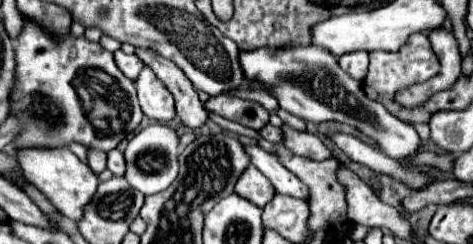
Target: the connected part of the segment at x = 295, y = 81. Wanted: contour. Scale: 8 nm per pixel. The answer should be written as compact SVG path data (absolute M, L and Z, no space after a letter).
M313 45L291 49L255 49L241 51L239 61L245 71L245 77L261 81L265 89L269 89L269 93L277 97L281 109L305 121L337 121L351 125L361 135L369 137L391 159L409 159L423 145L413 125L399 121L383 105L367 99L367 95L361 89L361 83L351 79L345 71L341 71L337 59L325 49Z

